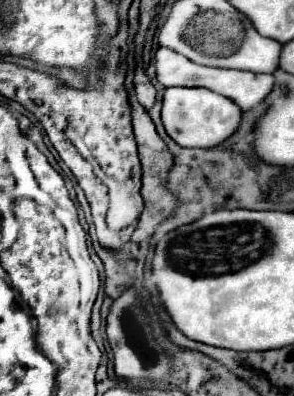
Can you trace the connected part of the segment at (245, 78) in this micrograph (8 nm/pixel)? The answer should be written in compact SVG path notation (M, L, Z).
M158 48L156 54L156 80L170 88L170 86L200 86L208 88L220 96L230 98L234 104L238 104L242 110L250 110L256 104L260 104L272 90L274 76L272 74L254 74L254 72L242 72L242 70L222 70L222 68L208 68L190 62L186 56L176 54L170 48Z

